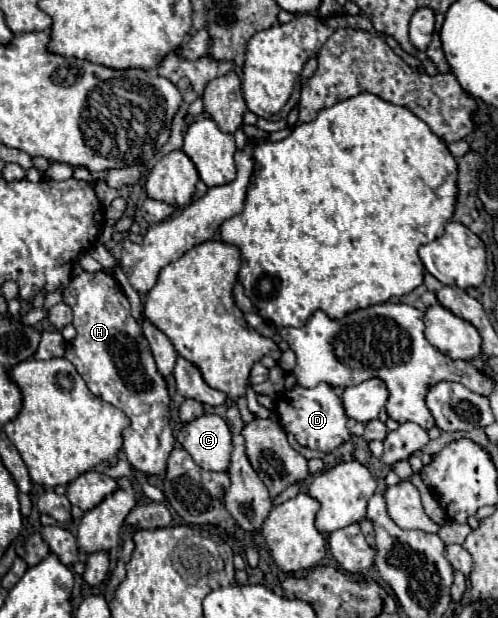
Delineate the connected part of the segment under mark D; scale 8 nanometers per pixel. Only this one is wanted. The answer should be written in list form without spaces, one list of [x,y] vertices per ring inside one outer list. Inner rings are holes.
[[[318,384],[316,388],[308,390],[302,386],[294,386],[290,392],[284,392],[276,400],[276,412],[280,416],[280,424],[286,432],[294,434],[298,444],[320,450],[320,452],[332,452],[334,448],[342,446],[350,440],[350,430],[346,428],[348,416],[344,412],[342,400],[338,392],[330,384]]]

